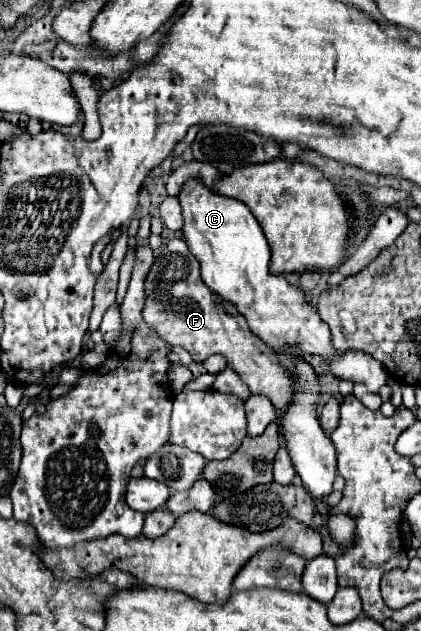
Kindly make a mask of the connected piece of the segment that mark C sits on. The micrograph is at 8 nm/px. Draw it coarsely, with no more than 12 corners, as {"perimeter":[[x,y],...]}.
{"perimeter":[[182,187],[202,281],[266,347],[322,355],[334,377],[386,385],[362,351],[332,355],[304,291],[268,273],[242,201]]}

